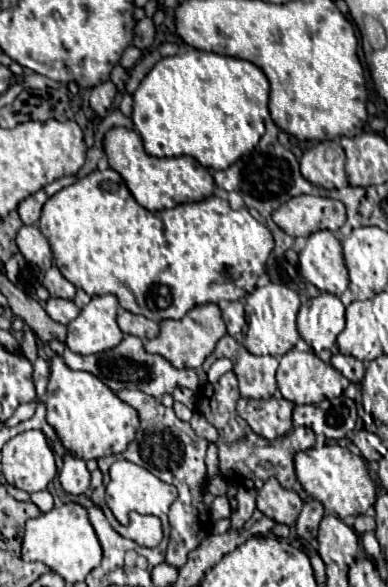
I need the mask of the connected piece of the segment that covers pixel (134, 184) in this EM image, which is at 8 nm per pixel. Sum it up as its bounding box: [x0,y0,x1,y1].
[104,128,214,210]

